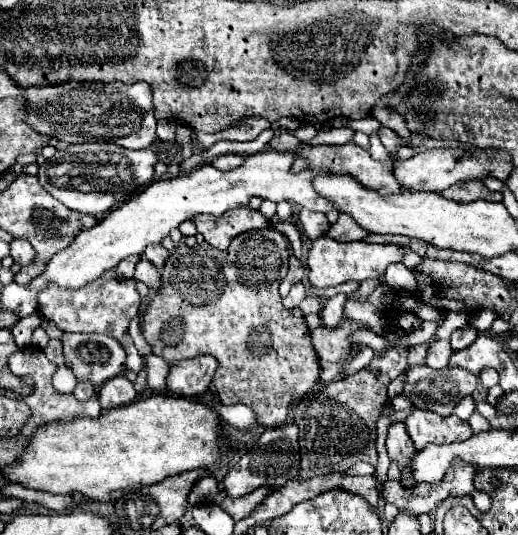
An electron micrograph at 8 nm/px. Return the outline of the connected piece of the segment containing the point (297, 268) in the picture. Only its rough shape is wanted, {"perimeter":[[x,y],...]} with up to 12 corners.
{"perimeter":[[295,255],[289,259],[289,273],[281,281],[281,295],[289,293],[291,285],[303,281],[303,263]]}

